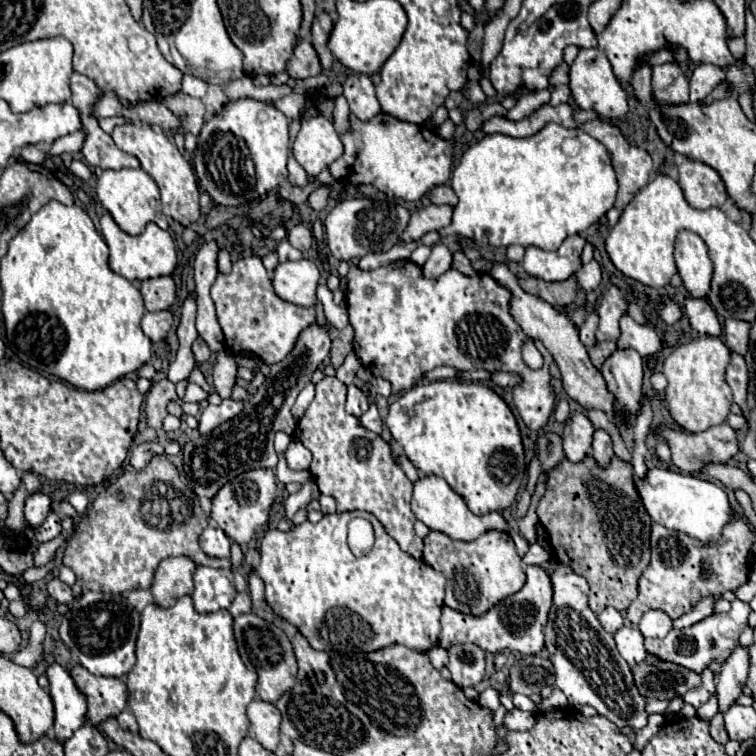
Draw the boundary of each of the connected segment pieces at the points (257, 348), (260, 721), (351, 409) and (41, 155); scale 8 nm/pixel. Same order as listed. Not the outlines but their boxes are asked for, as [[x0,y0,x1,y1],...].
[[212,256,316,364],[246,698,282,752],[346,386,368,418],[20,146,46,164]]

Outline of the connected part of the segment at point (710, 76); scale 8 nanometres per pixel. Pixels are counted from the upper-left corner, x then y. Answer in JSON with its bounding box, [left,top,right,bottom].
[690,64,730,102]

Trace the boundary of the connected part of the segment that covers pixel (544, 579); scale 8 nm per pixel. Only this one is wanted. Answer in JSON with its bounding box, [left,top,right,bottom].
[438,566,552,654]

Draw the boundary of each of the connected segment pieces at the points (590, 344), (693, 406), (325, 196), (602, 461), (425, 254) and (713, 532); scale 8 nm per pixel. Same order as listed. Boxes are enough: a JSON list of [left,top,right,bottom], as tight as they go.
[[580,312,598,348],[662,336,732,432],[308,186,331,211],[592,430,612,468],[410,245,432,267],[636,468,730,542]]

